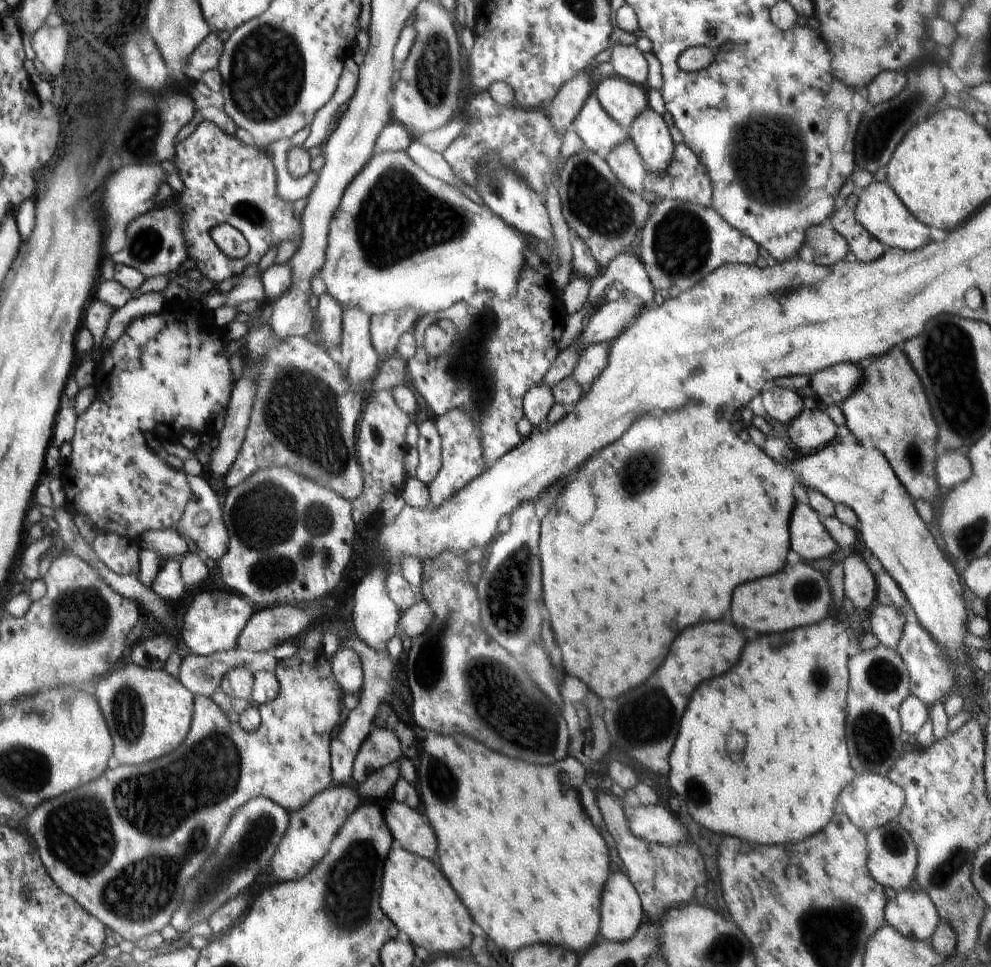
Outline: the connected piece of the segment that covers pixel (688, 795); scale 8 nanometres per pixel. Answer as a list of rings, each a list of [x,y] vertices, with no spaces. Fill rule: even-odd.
[[[833,612],[822,622],[816,622],[813,626],[795,629],[794,632],[802,632],[804,636],[800,638],[802,642],[792,642],[790,638],[784,636],[772,636],[764,634],[754,642],[748,642],[744,648],[744,654],[740,656],[740,662],[736,666],[732,666],[732,670],[728,670],[726,674],[718,676],[718,678],[710,678],[708,682],[700,682],[700,686],[696,686],[694,694],[690,697],[690,704],[686,707],[686,712],[682,715],[678,734],[672,752],[668,757],[670,766],[670,774],[666,781],[670,784],[670,788],[684,799],[685,806],[683,812],[690,815],[700,826],[712,830],[712,832],[720,832],[720,834],[730,834],[730,836],[738,836],[740,840],[748,840],[748,842],[756,842],[756,844],[788,844],[788,842],[802,842],[808,836],[820,832],[834,816],[834,804],[838,805],[838,798],[842,789],[854,778],[855,770],[850,766],[850,754],[848,754],[848,746],[846,746],[846,704],[847,694],[849,690],[849,672],[848,661],[850,660],[851,649],[850,636],[846,633],[847,624],[840,621]],[[736,730],[740,734],[748,734],[746,738],[746,750],[744,750],[744,758],[740,764],[732,762],[726,750],[726,738],[728,734]]]

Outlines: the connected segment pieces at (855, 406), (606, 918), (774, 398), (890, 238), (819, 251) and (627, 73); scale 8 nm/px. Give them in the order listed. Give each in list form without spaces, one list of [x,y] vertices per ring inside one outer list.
[[[896,346],[878,362],[872,362],[862,378],[862,386],[839,404],[846,426],[864,448],[876,448],[884,454],[914,502],[920,498],[932,500],[938,490],[934,472],[934,462],[939,455],[936,452],[938,426],[908,358]]]
[[[611,874],[602,891],[600,938],[624,942],[632,938],[646,920],[639,894],[624,874]]]
[[[774,385],[774,390],[764,388],[760,396],[769,415],[769,420],[775,425],[788,427],[788,424],[800,416],[804,408],[804,398],[800,392]]]
[[[872,180],[864,190],[857,191],[857,193],[858,204],[856,204],[854,214],[856,214],[858,224],[864,226],[884,246],[910,252],[920,249],[931,240],[929,226],[920,222],[904,206],[904,203],[896,196],[887,180]]]
[[[830,219],[816,226],[810,226],[806,230],[805,243],[814,250],[814,262],[818,264],[834,266],[836,262],[850,258],[848,243],[832,228]]]
[[[616,44],[611,47],[609,60],[616,76],[641,87],[647,87],[653,82],[649,77],[648,62],[644,58],[644,53],[639,51],[636,45]]]

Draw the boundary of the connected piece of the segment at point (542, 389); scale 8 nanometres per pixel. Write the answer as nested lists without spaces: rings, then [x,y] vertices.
[[[544,382],[535,386],[523,398],[524,416],[528,418],[533,430],[543,427],[542,422],[546,421],[555,400],[552,388],[548,388]]]

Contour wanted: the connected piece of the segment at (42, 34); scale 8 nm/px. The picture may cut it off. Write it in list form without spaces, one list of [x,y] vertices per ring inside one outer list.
[[[42,25],[32,34],[32,48],[36,58],[46,66],[50,74],[60,74],[66,62],[68,34],[64,26]]]

